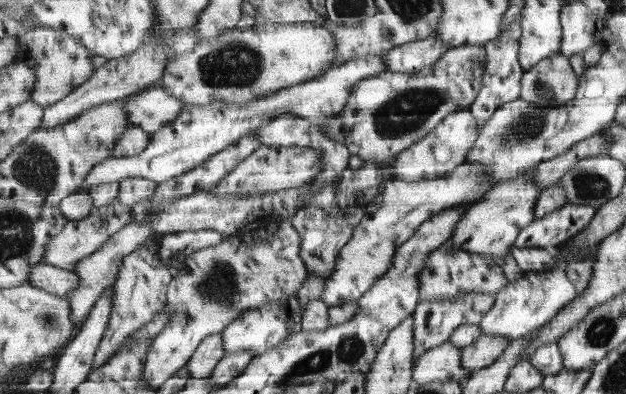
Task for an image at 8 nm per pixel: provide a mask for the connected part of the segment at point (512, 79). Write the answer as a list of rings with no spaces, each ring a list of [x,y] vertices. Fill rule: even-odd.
[[[515,20],[512,21],[498,38],[484,45],[484,49],[488,51],[489,64],[486,65],[486,73],[482,77],[483,89],[480,90],[479,97],[476,98],[476,101],[468,107],[475,115],[480,127],[487,121],[490,121],[496,111],[505,103],[510,103],[519,97],[519,81],[523,75],[518,60],[520,34],[520,24],[518,20]]]

